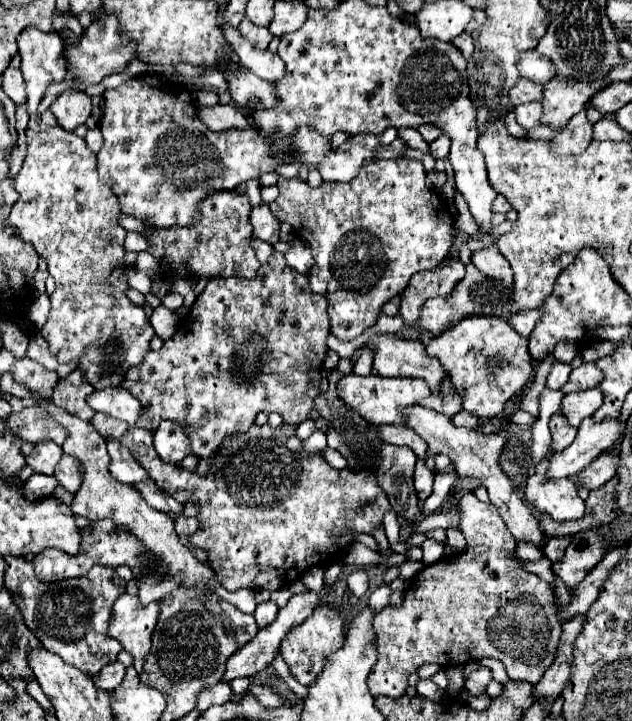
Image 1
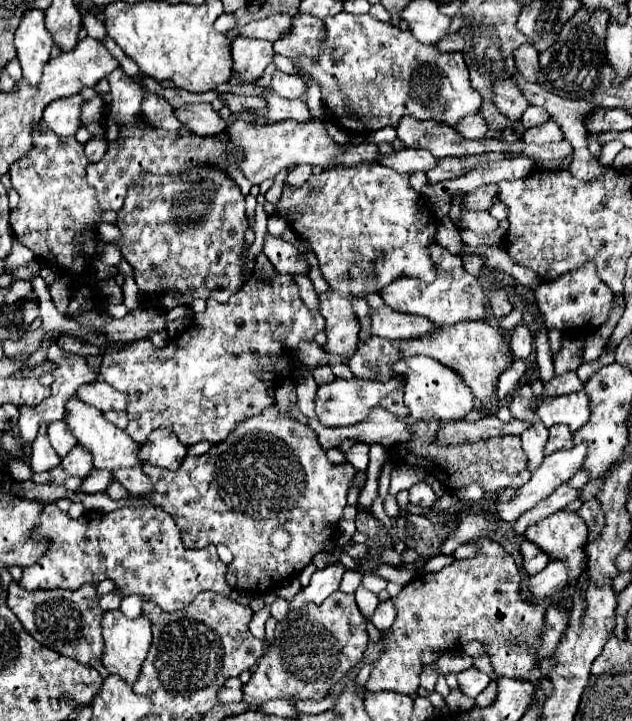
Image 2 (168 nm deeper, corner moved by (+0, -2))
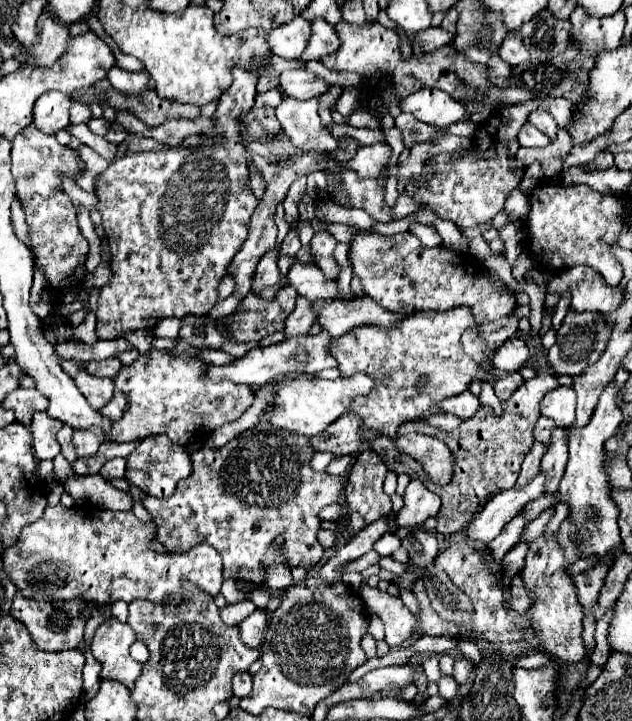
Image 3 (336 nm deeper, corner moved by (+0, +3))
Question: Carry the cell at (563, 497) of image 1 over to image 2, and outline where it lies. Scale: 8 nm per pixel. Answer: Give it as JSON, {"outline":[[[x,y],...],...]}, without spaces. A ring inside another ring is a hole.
{"outline":[[[567,508],[557,510],[555,514],[543,518],[543,522],[537,522],[535,526],[527,528],[527,540],[537,544],[541,550],[545,550],[553,558],[563,558],[569,564],[569,584],[575,584],[575,580],[585,570],[585,544],[587,544],[587,526],[583,518],[577,512],[569,512]]]}

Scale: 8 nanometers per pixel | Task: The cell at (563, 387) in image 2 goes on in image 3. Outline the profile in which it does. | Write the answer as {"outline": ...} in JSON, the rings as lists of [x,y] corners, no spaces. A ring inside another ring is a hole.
{"outline":[[[537,373],[533,379],[525,381],[507,401],[503,401],[503,413],[495,415],[493,409],[489,405],[481,405],[481,409],[475,413],[473,419],[463,421],[457,429],[453,431],[439,431],[429,427],[427,423],[423,423],[421,419],[413,421],[413,423],[405,423],[399,427],[399,435],[417,431],[423,435],[431,435],[441,439],[455,457],[455,477],[449,485],[439,487],[433,485],[427,475],[421,471],[421,465],[417,461],[413,461],[411,457],[407,459],[407,455],[399,453],[395,443],[387,437],[387,435],[369,435],[367,443],[369,447],[383,459],[383,463],[393,469],[395,473],[407,473],[411,479],[421,479],[425,483],[425,487],[433,493],[437,493],[443,501],[441,505],[441,517],[437,519],[437,533],[443,535],[451,535],[461,531],[465,525],[469,525],[479,509],[479,503],[483,499],[491,499],[495,493],[499,493],[497,489],[511,489],[519,477],[521,471],[521,463],[523,457],[531,451],[531,445],[535,443],[533,437],[533,427],[539,419],[539,403],[543,399],[545,393],[549,393],[551,389],[559,387],[557,379],[553,375],[547,373]]]}

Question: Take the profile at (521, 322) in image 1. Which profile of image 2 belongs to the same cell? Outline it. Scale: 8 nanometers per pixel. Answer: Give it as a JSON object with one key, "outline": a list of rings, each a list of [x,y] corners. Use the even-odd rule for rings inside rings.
{"outline":[[[519,324],[511,336],[509,336],[509,346],[513,350],[515,358],[529,358],[531,348],[533,348],[533,338],[531,338],[531,330],[527,324]]]}

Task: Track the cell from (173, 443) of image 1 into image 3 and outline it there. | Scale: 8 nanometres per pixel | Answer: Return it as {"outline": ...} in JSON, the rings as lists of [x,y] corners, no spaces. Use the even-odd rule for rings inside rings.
{"outline":[[[151,435],[145,437],[127,457],[127,481],[135,487],[139,487],[143,493],[153,495],[153,497],[171,497],[171,493],[175,491],[175,485],[179,479],[189,477],[191,473],[191,459],[189,453],[171,443],[167,437],[163,435]]]}

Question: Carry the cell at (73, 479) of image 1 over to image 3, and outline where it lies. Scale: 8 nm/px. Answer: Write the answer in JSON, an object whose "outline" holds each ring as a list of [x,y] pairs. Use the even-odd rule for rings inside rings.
{"outline":[[[75,429],[73,431],[73,445],[79,457],[95,455],[101,443],[103,443],[103,433],[99,433],[99,429]]]}

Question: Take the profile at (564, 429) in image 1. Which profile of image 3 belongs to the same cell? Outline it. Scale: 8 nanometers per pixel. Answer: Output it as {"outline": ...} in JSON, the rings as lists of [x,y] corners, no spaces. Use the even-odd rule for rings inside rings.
{"outline":[[[557,427],[557,429],[553,429],[551,445],[541,459],[541,471],[547,473],[545,495],[557,493],[559,481],[565,473],[565,463],[567,463],[567,437],[565,437],[565,429]]]}

